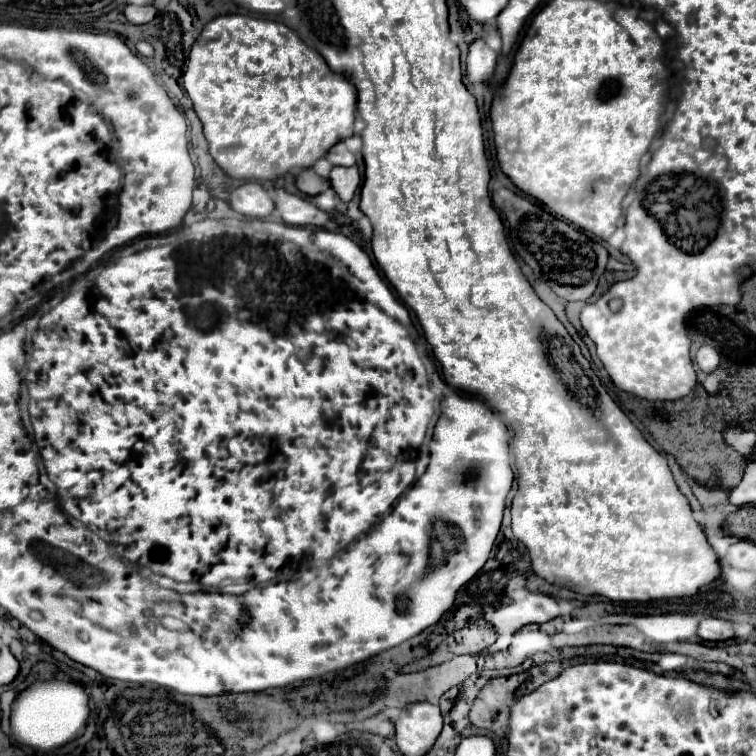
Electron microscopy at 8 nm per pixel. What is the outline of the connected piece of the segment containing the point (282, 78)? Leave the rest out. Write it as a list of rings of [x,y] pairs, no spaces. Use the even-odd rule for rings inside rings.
[[[221,15],[197,37],[183,87],[203,123],[209,153],[233,179],[279,179],[291,169],[309,169],[327,155],[329,147],[353,135],[355,87],[329,69],[325,59],[281,21],[253,15]]]

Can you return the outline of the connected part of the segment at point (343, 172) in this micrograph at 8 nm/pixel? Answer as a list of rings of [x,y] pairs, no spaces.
[[[333,167],[329,179],[331,179],[331,187],[343,201],[351,201],[361,183],[361,175],[357,167]]]

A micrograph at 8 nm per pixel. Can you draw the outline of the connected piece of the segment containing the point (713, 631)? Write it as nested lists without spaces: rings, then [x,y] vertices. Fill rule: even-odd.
[[[707,617],[699,623],[697,635],[705,641],[729,641],[735,637],[733,623],[729,619],[719,619],[719,617]]]

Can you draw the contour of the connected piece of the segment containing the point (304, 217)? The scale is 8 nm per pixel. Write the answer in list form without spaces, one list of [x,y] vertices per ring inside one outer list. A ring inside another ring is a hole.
[[[283,189],[277,191],[275,205],[277,205],[277,211],[279,211],[279,215],[283,217],[283,221],[287,225],[323,227],[331,219],[329,213],[321,211],[313,203],[309,203],[309,201],[297,197],[297,195],[291,195],[291,193],[283,191]]]

